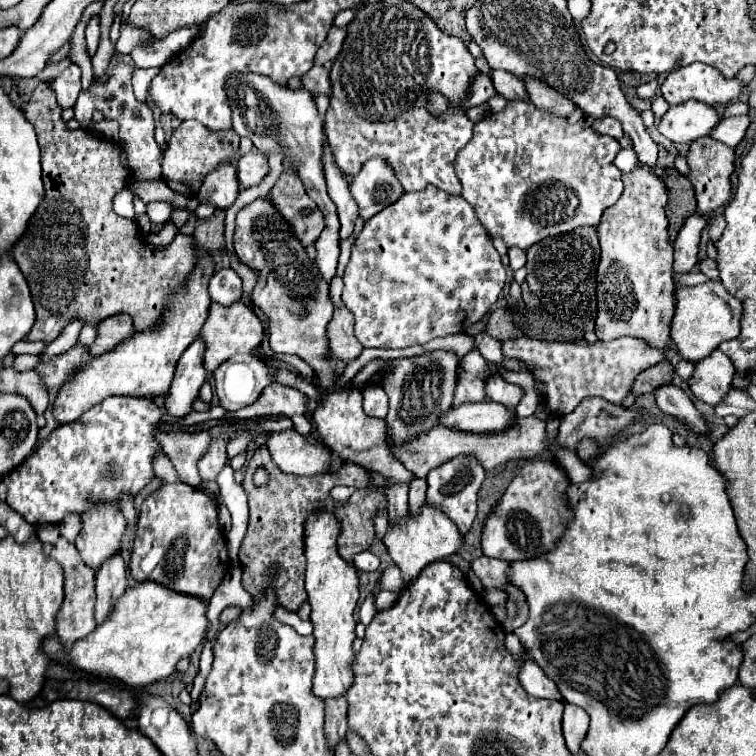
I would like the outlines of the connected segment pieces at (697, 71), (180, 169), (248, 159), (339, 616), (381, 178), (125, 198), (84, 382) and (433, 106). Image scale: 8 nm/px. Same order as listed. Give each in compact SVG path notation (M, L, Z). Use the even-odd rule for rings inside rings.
M689 64L687 68L679 68L673 70L665 82L661 84L661 94L669 104L683 104L687 100L699 100L705 104L727 104L731 100L735 100L741 94L743 86L739 80L727 80L721 76L719 70L707 66L707 64Z
M181 122L169 140L169 148L163 154L163 180L175 190L189 198L195 198L203 178L225 164L231 164L231 158L239 150L239 136L231 132L211 132L199 122Z
M251 150L249 154L245 154L237 160L237 180L239 180L241 188L257 186L265 174L267 174L267 156L265 154Z
M319 512L311 514L305 524L305 590L309 594L311 604L311 622L315 636L315 678L313 678L313 694L321 700L341 698L355 682L353 674L353 640L355 636L355 606L359 600L359 580L355 566L349 566L337 552L337 534L339 522L333 514Z
M383 158L367 160L363 170L351 180L349 190L359 206L359 218L363 222L393 204L403 194L399 180Z
M123 188L115 200L113 200L113 206L115 206L115 212L123 218L133 218L135 216L135 210L133 210L133 194L129 188Z
M199 248L195 250L197 250L197 268L189 278L187 288L169 298L165 322L155 330L147 330L141 334L135 332L131 340L119 344L109 354L103 354L83 364L83 370L79 370L79 374L75 374L75 378L63 386L53 404L53 418L59 424L77 420L81 414L85 414L91 406L103 402L107 396L143 396L143 398L167 396L175 364L179 356L185 352L185 348L199 336L211 304L207 284L213 274L213 260L211 256L207 258L207 254L203 254Z
M431 94L431 100L427 104L427 110L431 110L431 114L445 112L445 106L447 106L447 98L443 98L441 94Z

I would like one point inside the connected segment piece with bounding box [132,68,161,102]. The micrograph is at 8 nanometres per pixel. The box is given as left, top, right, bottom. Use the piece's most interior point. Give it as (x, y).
(141, 79)

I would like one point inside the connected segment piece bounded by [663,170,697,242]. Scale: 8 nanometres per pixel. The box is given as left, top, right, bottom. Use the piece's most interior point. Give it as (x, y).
(682, 203)

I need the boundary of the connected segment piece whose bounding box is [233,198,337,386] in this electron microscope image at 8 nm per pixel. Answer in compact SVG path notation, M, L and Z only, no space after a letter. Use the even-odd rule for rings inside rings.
M257 198L255 202L245 206L237 214L237 230L235 230L233 240L235 240L235 250L237 250L239 258L241 258L241 262L247 264L249 268L261 270L261 276L259 276L259 280L255 284L251 300L267 316L267 322L269 322L269 348L275 354L297 354L299 358L303 358L317 372L319 386L331 386L335 382L337 372L335 372L335 366L327 362L329 354L327 354L325 328L327 328L327 322L329 322L329 318L333 314L333 304L329 300L329 286L325 282L321 282L321 278L317 274L317 268L315 268L315 262L307 260L305 248L295 238L291 226L281 218L281 214L277 210L273 210L269 206L267 198ZM301 310L307 310L307 316L299 316Z

